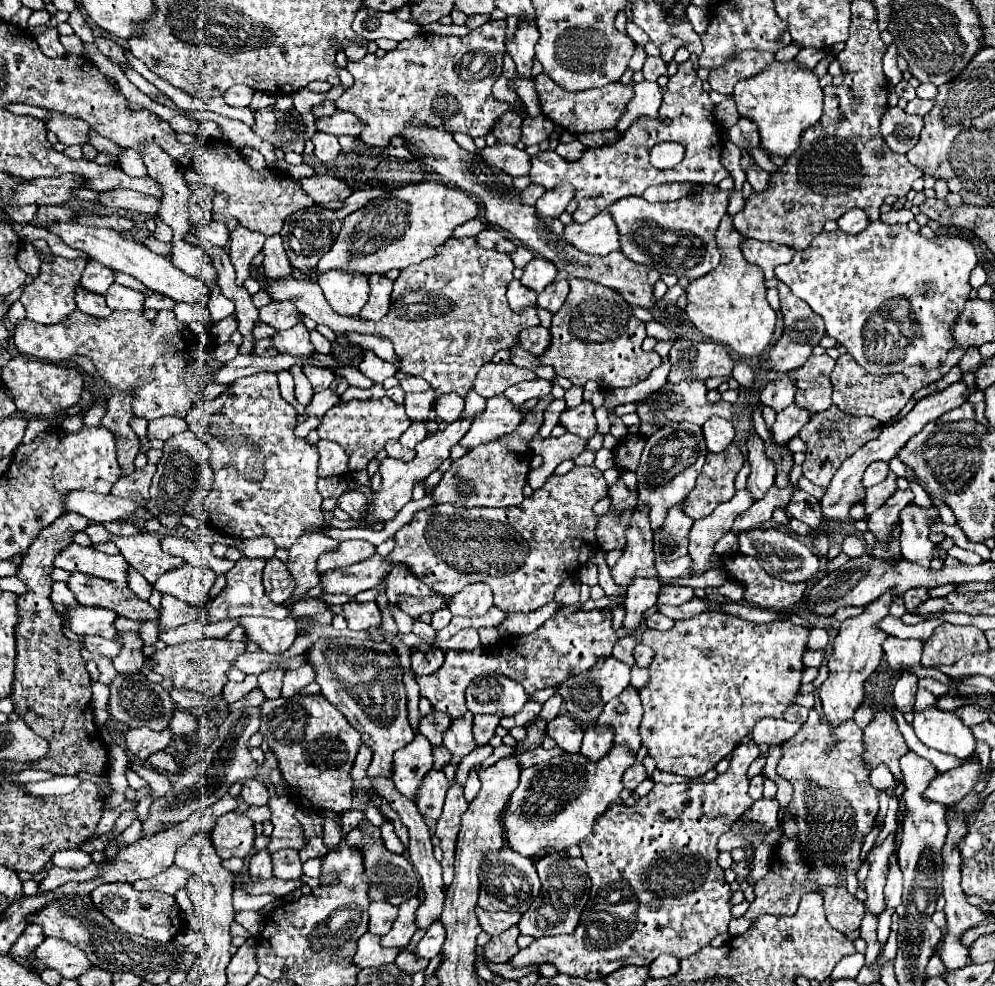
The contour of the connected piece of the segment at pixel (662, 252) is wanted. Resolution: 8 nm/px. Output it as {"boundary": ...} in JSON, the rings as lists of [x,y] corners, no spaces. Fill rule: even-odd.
{"boundary":[[[729,192],[719,194],[687,194],[675,202],[649,204],[645,198],[621,198],[609,206],[611,216],[621,234],[621,252],[637,262],[653,266],[661,274],[701,278],[719,264],[715,232],[727,214]]]}

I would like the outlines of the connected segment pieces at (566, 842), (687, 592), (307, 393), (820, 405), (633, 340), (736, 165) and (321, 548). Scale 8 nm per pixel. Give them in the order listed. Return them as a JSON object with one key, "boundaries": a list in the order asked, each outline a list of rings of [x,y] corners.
{"boundaries":[[[[613,744],[597,762],[583,754],[563,754],[539,766],[525,768],[505,810],[509,846],[527,858],[533,858],[541,848],[567,850],[569,846],[579,844],[593,830],[593,822],[599,814],[619,798],[619,792],[623,790],[621,776],[633,764],[635,752],[627,744]]],[[[661,586],[657,602],[679,606],[679,604],[689,602],[691,598],[693,598],[693,588],[689,586]]],[[[293,368],[291,374],[293,374],[293,380],[295,380],[295,398],[297,398],[299,404],[307,406],[313,398],[313,390],[311,390],[305,374],[301,372],[301,368]]],[[[811,354],[809,360],[789,372],[789,376],[795,380],[795,402],[803,408],[807,408],[811,414],[813,412],[821,412],[827,410],[833,402],[831,402],[831,394],[833,394],[833,386],[829,380],[829,374],[835,366],[835,360],[827,354],[817,356]]],[[[569,278],[569,284],[571,292],[561,310],[553,316],[551,346],[547,354],[539,358],[541,364],[553,366],[557,376],[577,386],[595,380],[601,388],[613,390],[645,380],[649,372],[661,364],[661,356],[641,350],[641,342],[647,338],[645,324],[633,316],[631,306],[619,292],[601,284],[577,278]]],[[[730,141],[725,143],[721,152],[721,162],[734,178],[734,186],[731,192],[741,190],[741,186],[745,182],[745,172],[743,172],[740,166],[741,156],[742,152],[736,145]]],[[[303,534],[291,548],[289,548],[289,560],[287,570],[297,582],[295,594],[303,594],[319,584],[321,572],[317,570],[317,558],[323,552],[337,550],[339,542],[325,536],[325,534]]]]}

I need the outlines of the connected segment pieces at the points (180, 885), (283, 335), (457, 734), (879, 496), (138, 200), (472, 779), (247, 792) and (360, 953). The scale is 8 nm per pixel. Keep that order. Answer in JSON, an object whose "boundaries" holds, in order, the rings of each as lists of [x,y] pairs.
{"boundaries":[[[[171,866],[167,872],[161,872],[159,876],[155,876],[153,880],[145,880],[145,882],[137,882],[133,884],[135,890],[155,890],[155,892],[165,892],[165,894],[175,894],[177,890],[183,890],[189,882],[191,874],[185,872],[179,866]]],[[[303,322],[295,324],[289,330],[281,330],[273,336],[273,344],[281,354],[297,357],[301,360],[307,360],[314,354],[313,344],[309,340],[309,330],[305,328]]],[[[467,712],[463,718],[453,720],[449,730],[443,734],[443,746],[453,754],[453,760],[443,770],[449,784],[455,784],[455,770],[457,770],[461,758],[477,748],[471,726],[473,726],[473,714]]],[[[889,472],[889,476],[881,484],[867,488],[867,492],[865,492],[865,512],[873,514],[877,508],[881,508],[893,496],[895,490],[897,490],[897,476],[893,472]]],[[[109,190],[109,192],[99,192],[99,204],[105,208],[113,208],[113,210],[131,210],[131,212],[145,212],[145,214],[155,214],[157,206],[161,202],[157,202],[157,198],[149,198],[145,194],[137,194],[133,190]]],[[[475,767],[469,772],[469,780],[467,780],[465,790],[463,790],[463,794],[465,794],[465,798],[467,798],[469,802],[473,802],[473,800],[477,798],[477,793],[481,788],[481,782],[479,776],[477,776],[477,769],[479,769],[479,767]]],[[[249,778],[249,780],[245,780],[245,786],[241,790],[241,798],[245,800],[247,806],[263,806],[263,804],[267,804],[269,794],[259,780]]],[[[369,932],[365,936],[361,936],[361,940],[357,944],[357,954],[353,958],[353,962],[359,968],[369,968],[369,966],[377,968],[377,966],[395,962],[401,948],[383,948],[379,940],[381,940],[381,936],[375,936]]]]}

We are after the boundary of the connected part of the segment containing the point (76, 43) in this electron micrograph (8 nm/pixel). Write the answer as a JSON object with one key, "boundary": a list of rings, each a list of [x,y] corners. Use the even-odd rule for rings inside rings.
{"boundary":[[[73,34],[73,36],[61,36],[59,38],[61,40],[61,44],[63,44],[63,48],[69,52],[69,54],[83,54],[83,44],[81,44],[81,40]]]}

